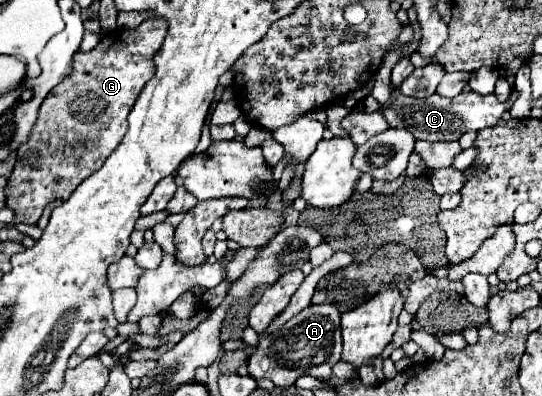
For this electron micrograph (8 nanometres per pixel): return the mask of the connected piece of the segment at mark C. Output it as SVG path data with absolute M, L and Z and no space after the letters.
M462 91L456 97L432 95L428 99L414 99L402 93L392 95L392 105L388 109L380 107L390 127L408 129L416 139L422 141L458 141L466 131L480 131L484 127L494 127L506 111L506 103L498 103L496 95L480 95L474 91Z

